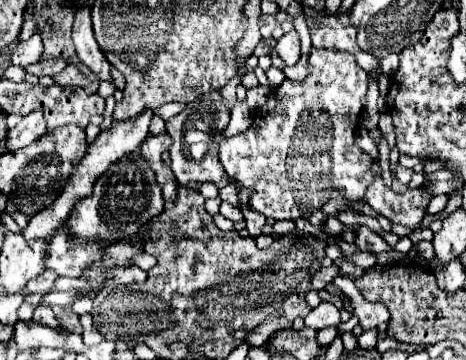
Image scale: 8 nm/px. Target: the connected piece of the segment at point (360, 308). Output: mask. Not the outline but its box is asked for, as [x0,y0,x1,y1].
[332,275,390,331]

